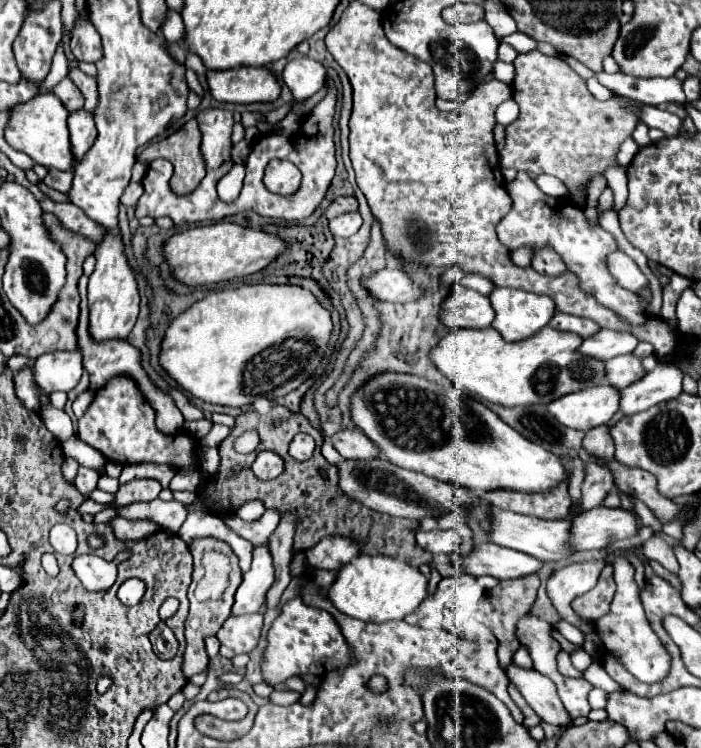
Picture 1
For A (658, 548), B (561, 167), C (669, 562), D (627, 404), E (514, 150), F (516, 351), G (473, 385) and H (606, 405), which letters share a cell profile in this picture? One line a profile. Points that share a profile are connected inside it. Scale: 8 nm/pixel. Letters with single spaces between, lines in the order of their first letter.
A C
B E
D
F G
H

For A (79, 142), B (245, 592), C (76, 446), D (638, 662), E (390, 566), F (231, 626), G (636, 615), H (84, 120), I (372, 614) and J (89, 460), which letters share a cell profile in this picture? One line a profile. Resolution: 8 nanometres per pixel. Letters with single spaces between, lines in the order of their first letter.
A H
B
C J
D G
E I
F

